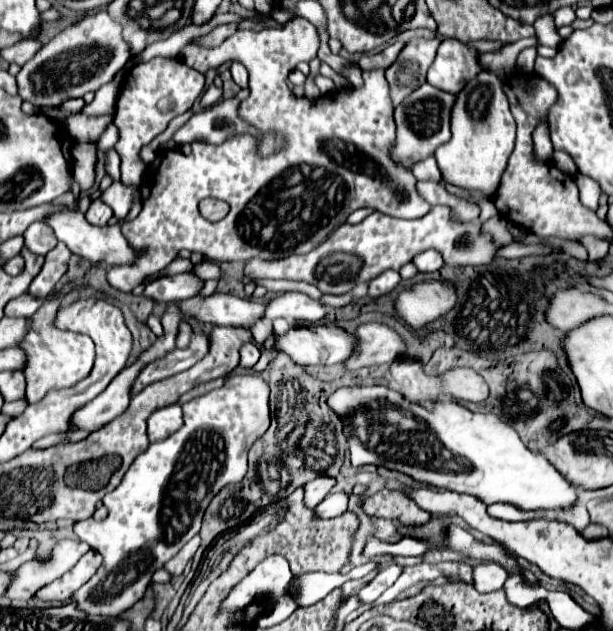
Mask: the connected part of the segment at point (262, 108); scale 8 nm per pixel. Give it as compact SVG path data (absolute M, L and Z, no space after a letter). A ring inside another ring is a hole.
M290 20L286 26L274 26L274 28L264 28L260 32L254 32L254 30L236 30L228 40L224 40L220 46L216 48L210 48L210 50L202 50L202 54L210 54L210 56L216 56L214 62L210 64L210 68L216 68L218 66L218 60L236 60L240 64L246 66L248 74L250 74L250 96L242 102L240 106L240 116L250 120L254 124L254 128L260 130L260 134L268 134L268 132L278 132L286 138L286 146L270 156L260 156L258 154L258 144L260 144L260 136L238 136L234 140L228 140L220 146L214 146L214 144L208 144L208 142L192 142L192 154L190 156L184 156L180 150L162 150L158 152L156 160L152 164L148 164L146 172L143 176L140 193L142 201L142 212L139 215L125 222L122 225L122 233L134 248L138 250L144 250L142 258L138 264L134 266L118 266L118 268L112 268L110 270L110 284L114 288L120 288L120 290L134 290L138 284L142 284L144 278L160 272L162 268L166 268L178 250L186 248L190 252L200 252L204 254L206 258L210 260L226 260L226 262L248 262L252 258L260 258L260 260L276 260L276 258L286 258L290 256L294 250L304 254L304 252L310 252L312 248L320 246L338 226L342 226L348 218L348 214L352 214L356 208L362 208L362 206L372 206L374 210L382 212L382 214L390 214L390 216L398 216L398 218L422 218L428 210L430 210L430 204L418 194L416 190L416 178L410 170L406 170L402 164L394 162L392 156L390 156L390 148L394 146L394 140L396 140L396 124L394 124L394 118L392 118L392 104L390 104L390 98L388 98L388 88L386 88L386 78L384 78L384 70L366 70L364 72L364 86L360 90L352 90L350 94L342 94L342 92L336 92L332 96L324 96L324 98L318 98L318 100L308 100L308 98L292 98L292 92L290 88L286 86L286 66L292 66L292 64L298 64L302 54L308 54L308 50L318 50L320 46L320 38L318 38L318 30L314 28L314 24L310 24L308 20ZM202 198L220 198L224 202L228 202L230 206L230 212L226 218L218 220L218 222L208 222L206 218L202 218L202 214L198 212L198 202Z

